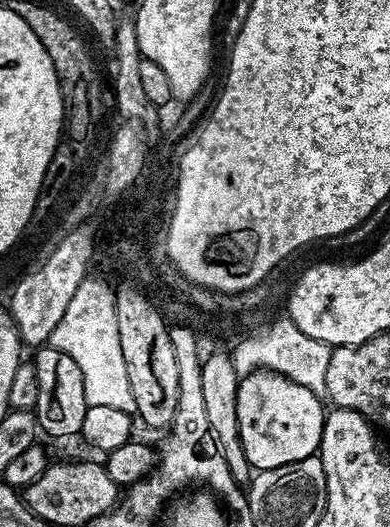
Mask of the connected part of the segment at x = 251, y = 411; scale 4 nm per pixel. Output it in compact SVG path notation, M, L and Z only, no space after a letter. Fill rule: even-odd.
M255 371L241 378L236 395L236 419L240 419L240 439L248 463L255 469L275 469L308 459L319 452L322 443L322 422L324 420L323 398L317 393L292 383L292 379L273 371Z

